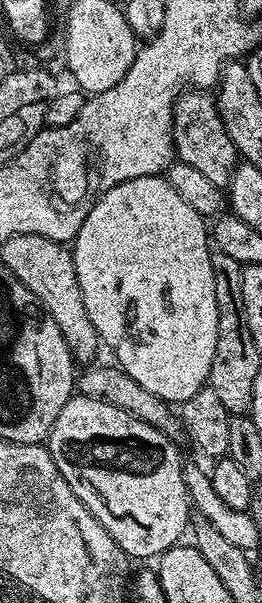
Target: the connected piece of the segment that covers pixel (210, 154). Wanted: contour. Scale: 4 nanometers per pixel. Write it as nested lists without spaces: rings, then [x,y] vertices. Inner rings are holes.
[[[185,92],[173,105],[173,148],[176,161],[191,164],[211,184],[222,188],[228,187],[233,169],[237,167],[239,155],[235,144],[231,144],[231,136],[227,136],[227,128],[223,128],[223,120],[219,116],[219,108],[214,95],[209,92]]]

